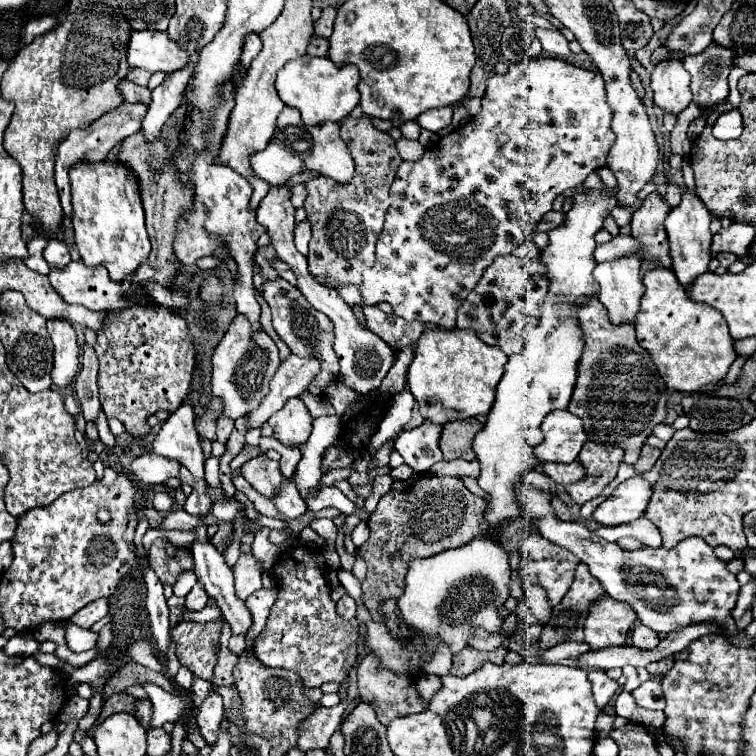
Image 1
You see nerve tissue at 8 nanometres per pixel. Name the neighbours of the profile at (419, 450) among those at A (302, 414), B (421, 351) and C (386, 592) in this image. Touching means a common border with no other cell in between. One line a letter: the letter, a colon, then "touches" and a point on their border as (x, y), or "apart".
A: apart
B: touches (434, 422)
C: touches (421, 473)

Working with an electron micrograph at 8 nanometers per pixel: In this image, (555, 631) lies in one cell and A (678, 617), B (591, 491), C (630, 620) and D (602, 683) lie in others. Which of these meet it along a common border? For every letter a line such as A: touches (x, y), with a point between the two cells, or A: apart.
A: touches (595, 577)
B: apart
C: touches (588, 614)
D: apart

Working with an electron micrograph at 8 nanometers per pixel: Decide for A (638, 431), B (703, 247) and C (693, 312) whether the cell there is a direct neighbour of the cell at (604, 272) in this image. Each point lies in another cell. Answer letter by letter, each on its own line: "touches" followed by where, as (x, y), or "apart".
A: touches (607, 315)
B: apart
C: touches (640, 300)

